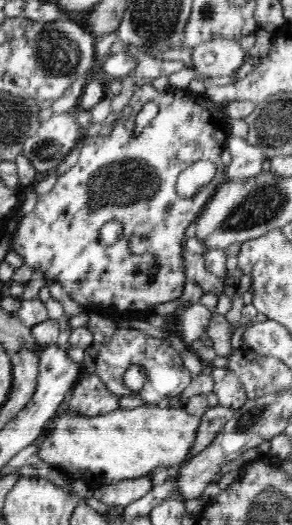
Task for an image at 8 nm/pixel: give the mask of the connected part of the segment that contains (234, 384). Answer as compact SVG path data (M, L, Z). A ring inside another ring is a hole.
M218 367L213 369L211 376L214 382L213 392L218 396L220 404L235 412L246 403L247 395L236 373L228 367Z

